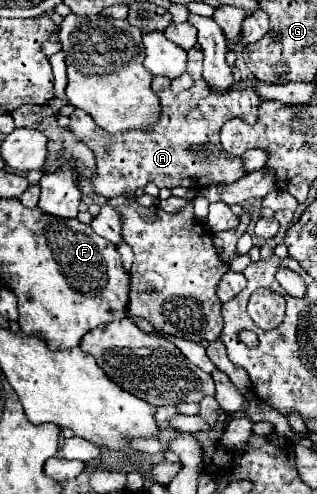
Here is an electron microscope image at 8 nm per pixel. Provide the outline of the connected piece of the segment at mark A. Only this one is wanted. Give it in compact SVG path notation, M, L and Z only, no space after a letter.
M192 48L188 52L188 72L194 78L194 84L192 84L192 88L188 88L184 92L174 94L172 88L170 88L168 78L156 76L152 80L152 90L160 98L160 118L158 118L156 124L152 124L144 130L126 130L126 132L120 132L120 134L108 134L108 132L100 130L96 126L96 122L92 122L92 118L88 118L88 114L84 114L84 110L74 110L74 114L70 116L70 124L66 128L80 142L84 142L96 156L96 176L92 178L92 188L98 196L116 198L126 190L134 192L138 188L144 188L148 182L154 182L158 188L174 188L174 186L206 188L210 184L232 184L232 182L240 180L242 176L246 176L242 158L230 156L222 150L222 146L220 146L220 128L230 118L242 118L248 124L256 124L260 98L251 88L231 90L226 94L220 94L220 96L216 92L212 92L208 82L202 78L202 58L204 56L202 56L200 48Z

